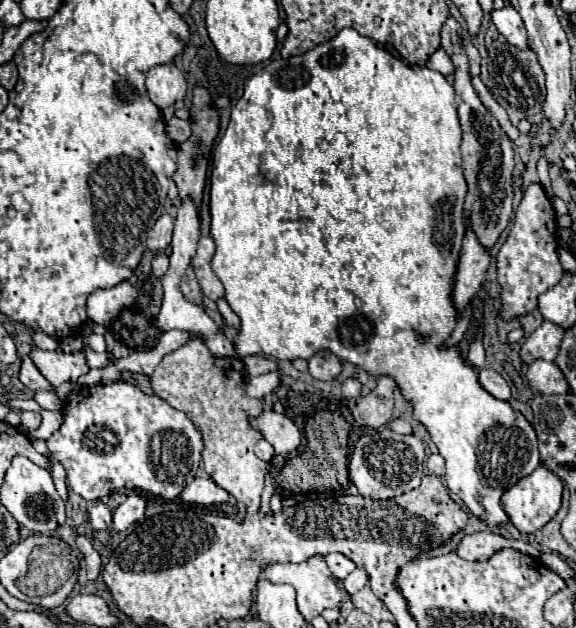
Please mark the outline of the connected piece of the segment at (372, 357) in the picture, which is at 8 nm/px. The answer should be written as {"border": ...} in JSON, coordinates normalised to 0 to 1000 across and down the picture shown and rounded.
{"border":[[[594,46],[576,65],[559,68],[528,88],[476,94],[424,135],[424,151],[403,174],[396,205],[385,225],[375,231],[368,256],[365,374],[375,387],[368,428],[392,460],[389,476],[420,508],[410,546],[410,562],[417,568],[458,562],[462,568],[476,572],[535,575],[545,562],[573,556],[590,575],[604,575],[646,600],[684,600],[698,632],[715,642],[715,664],[743,683],[753,709],[774,731],[778,779],[788,782],[833,830],[844,830],[847,839],[872,839],[882,833],[882,820],[868,807],[868,788],[934,744],[938,721],[932,693],[913,664],[889,651],[878,639],[868,639],[837,619],[830,607],[830,588],[802,568],[802,556],[795,549],[774,553],[774,543],[788,530],[795,508],[795,489],[788,486],[785,463],[809,368],[802,326],[811,303],[802,279],[799,196],[792,183],[788,139],[767,116],[743,107],[708,104],[698,94],[681,91],[670,78],[653,75],[642,59],[622,56],[615,46]]]}

